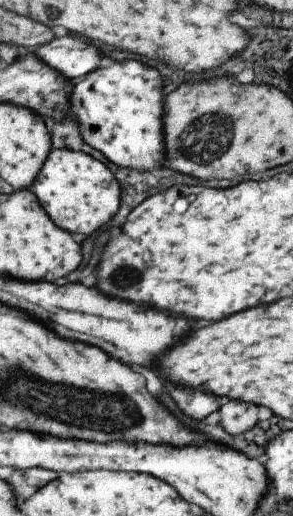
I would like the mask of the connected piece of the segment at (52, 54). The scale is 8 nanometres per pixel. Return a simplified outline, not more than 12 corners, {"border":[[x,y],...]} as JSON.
{"border":[[55,37],[33,51],[74,82],[98,69],[96,47]]}

